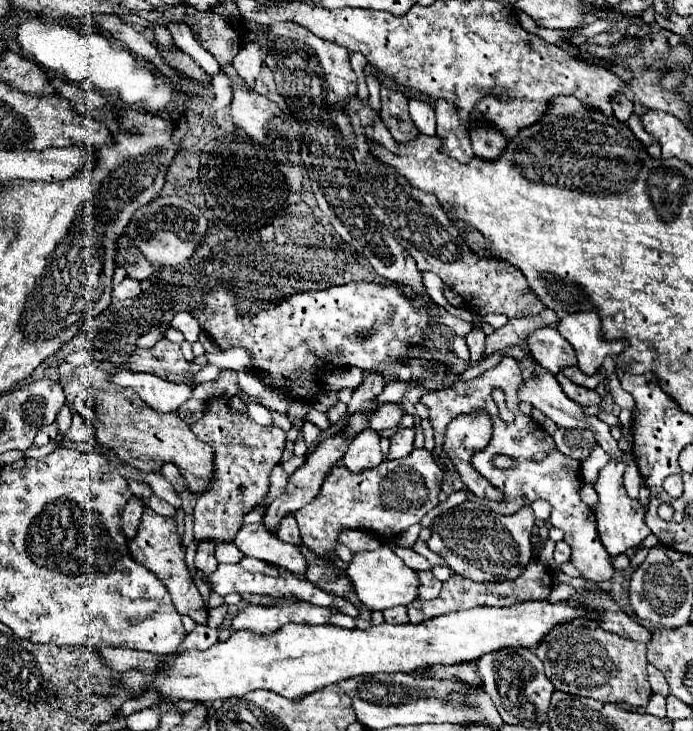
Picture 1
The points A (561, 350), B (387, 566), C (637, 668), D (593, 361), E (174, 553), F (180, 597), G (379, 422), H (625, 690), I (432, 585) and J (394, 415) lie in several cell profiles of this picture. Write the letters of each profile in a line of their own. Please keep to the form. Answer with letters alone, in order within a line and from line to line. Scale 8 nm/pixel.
A
B
C H
D
E F
G J
I

